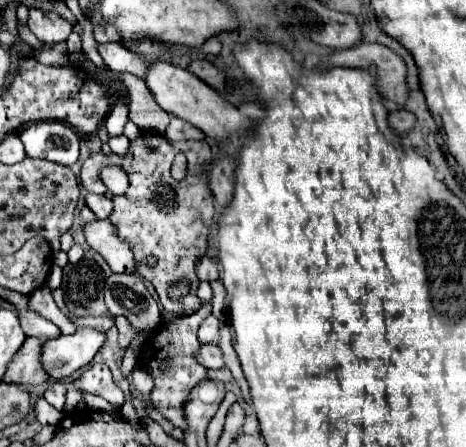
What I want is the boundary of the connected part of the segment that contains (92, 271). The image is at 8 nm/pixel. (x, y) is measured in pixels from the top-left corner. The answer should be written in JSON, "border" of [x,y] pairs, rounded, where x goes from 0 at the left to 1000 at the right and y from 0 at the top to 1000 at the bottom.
{"border":[[[170,582],[135,600],[135,667],[152,694],[174,694],[174,707],[221,707],[230,685],[221,676],[221,609],[200,582]]]}

